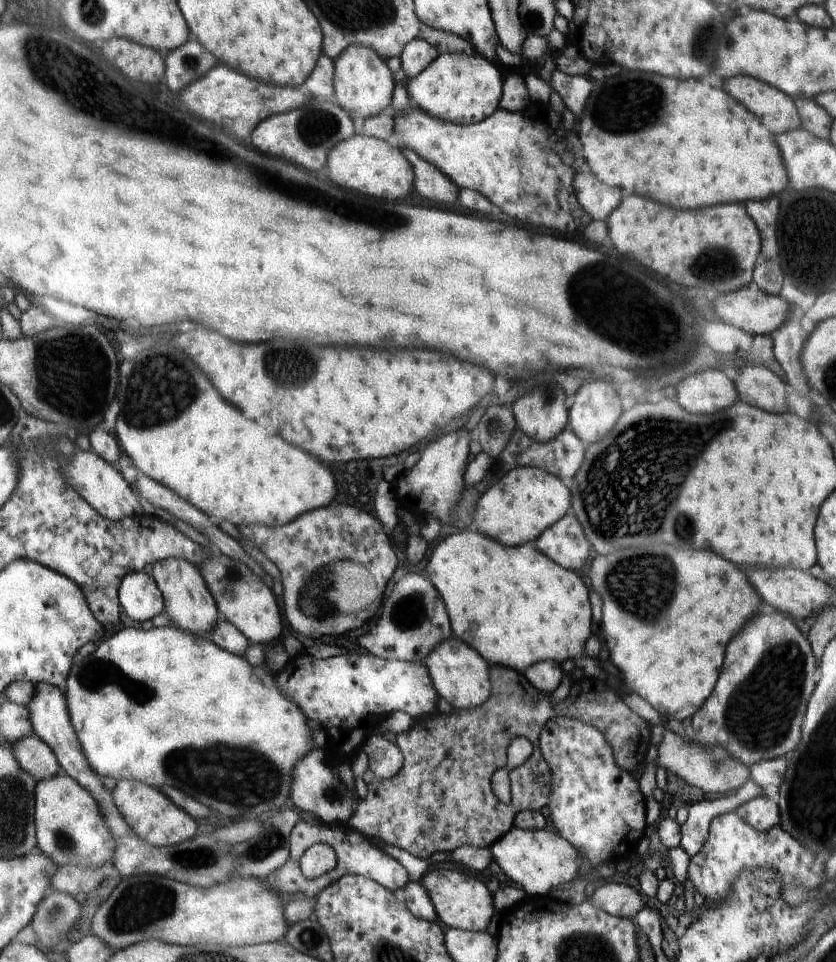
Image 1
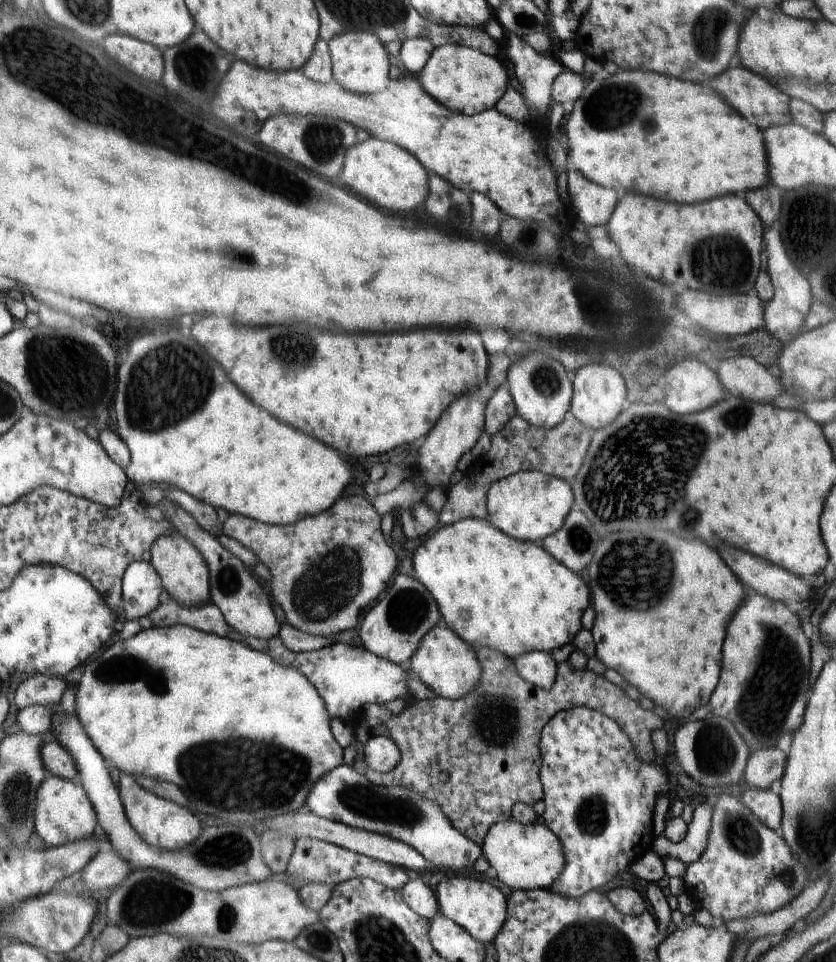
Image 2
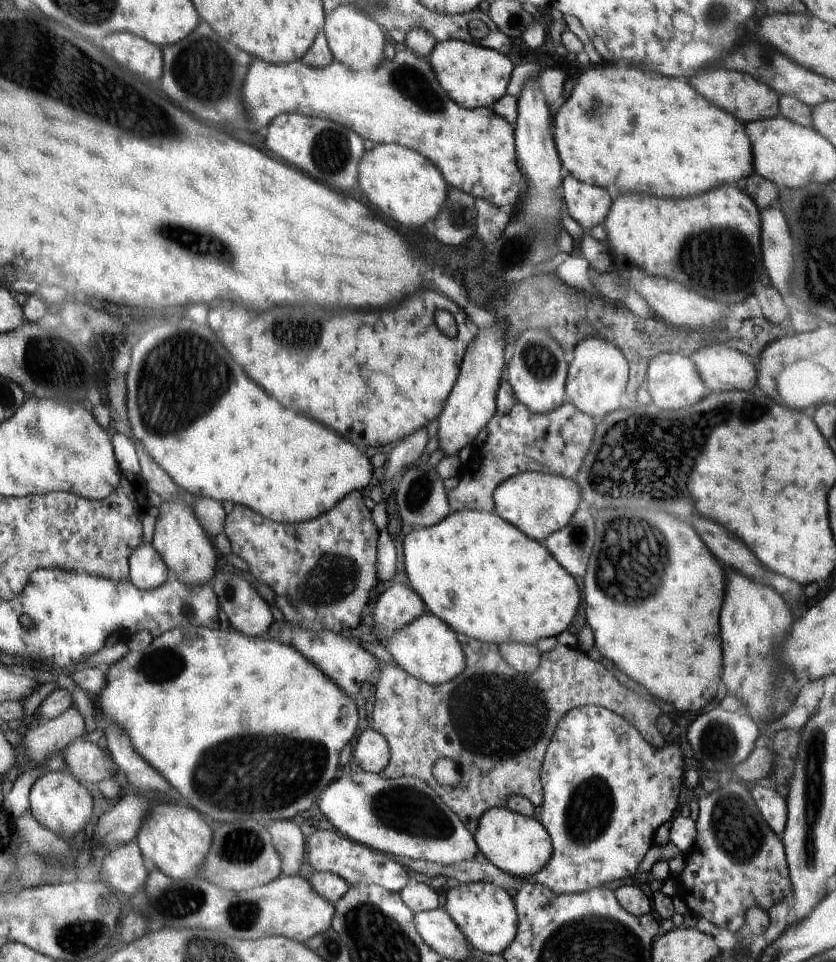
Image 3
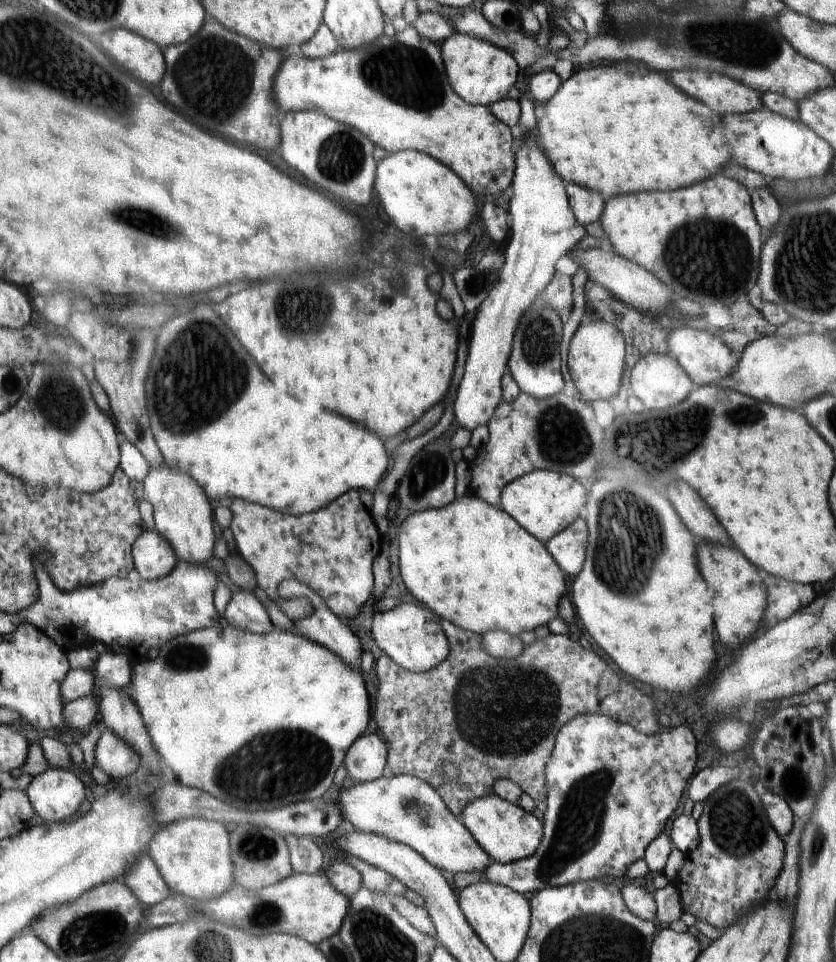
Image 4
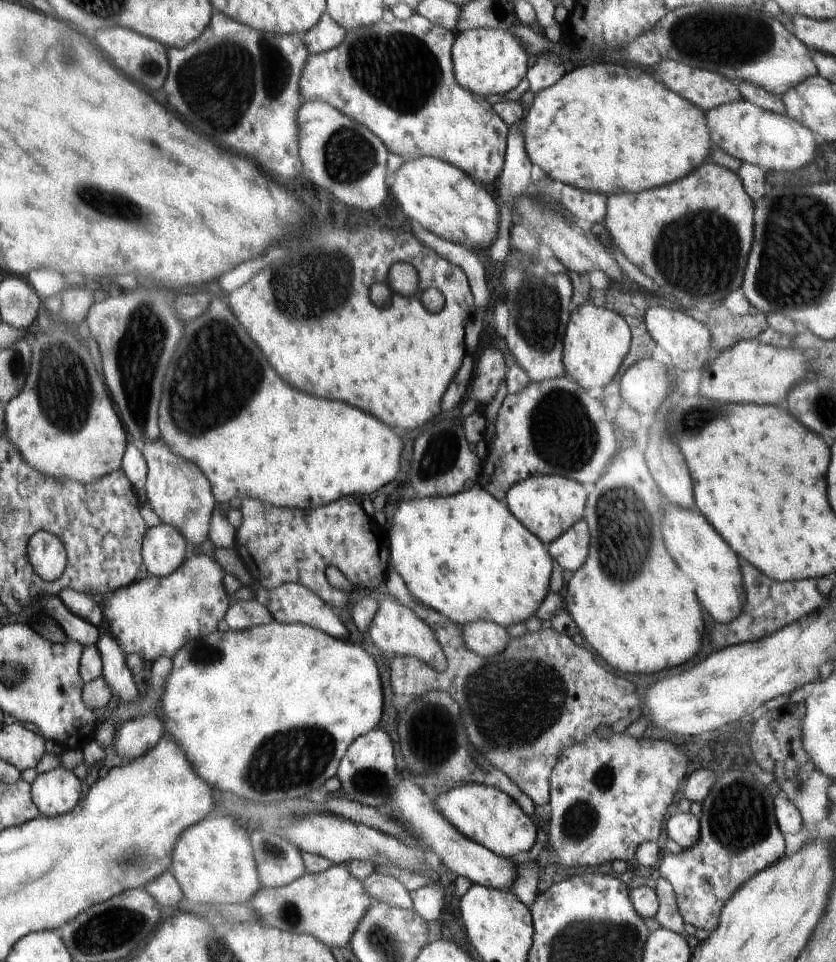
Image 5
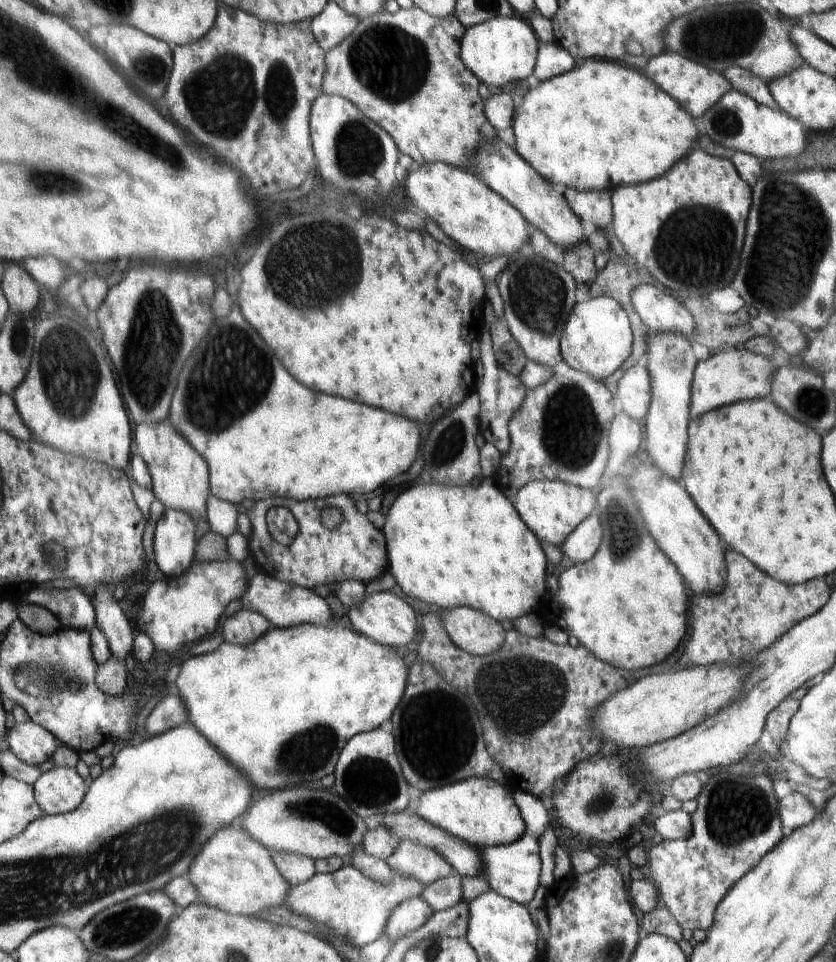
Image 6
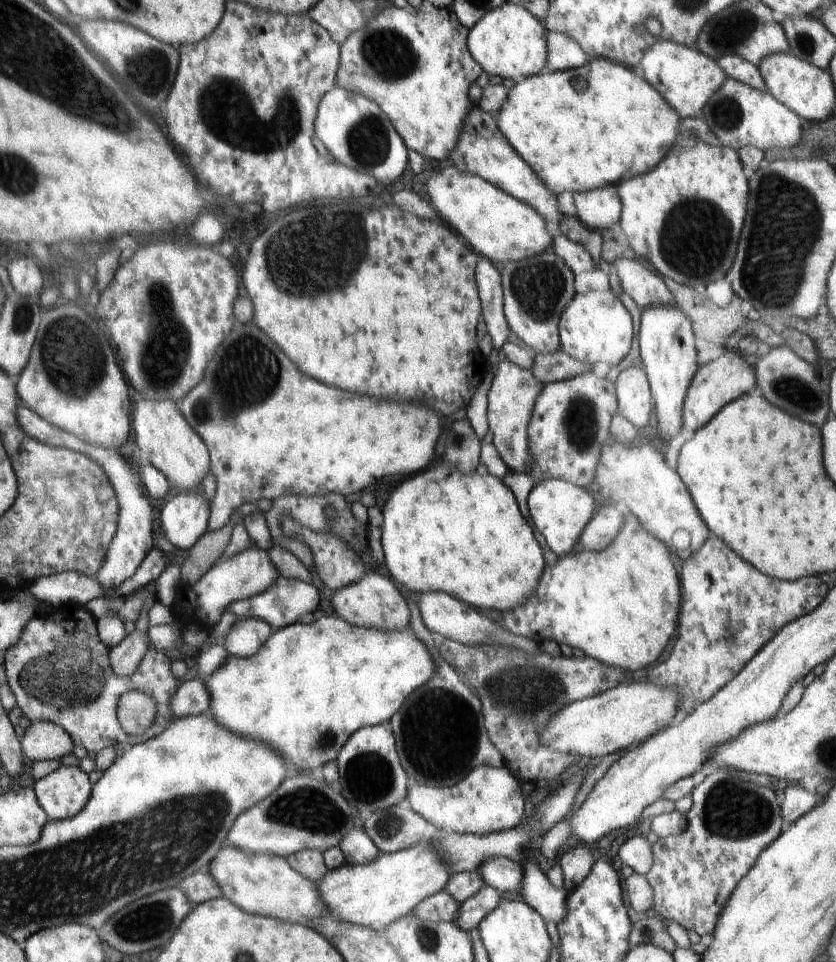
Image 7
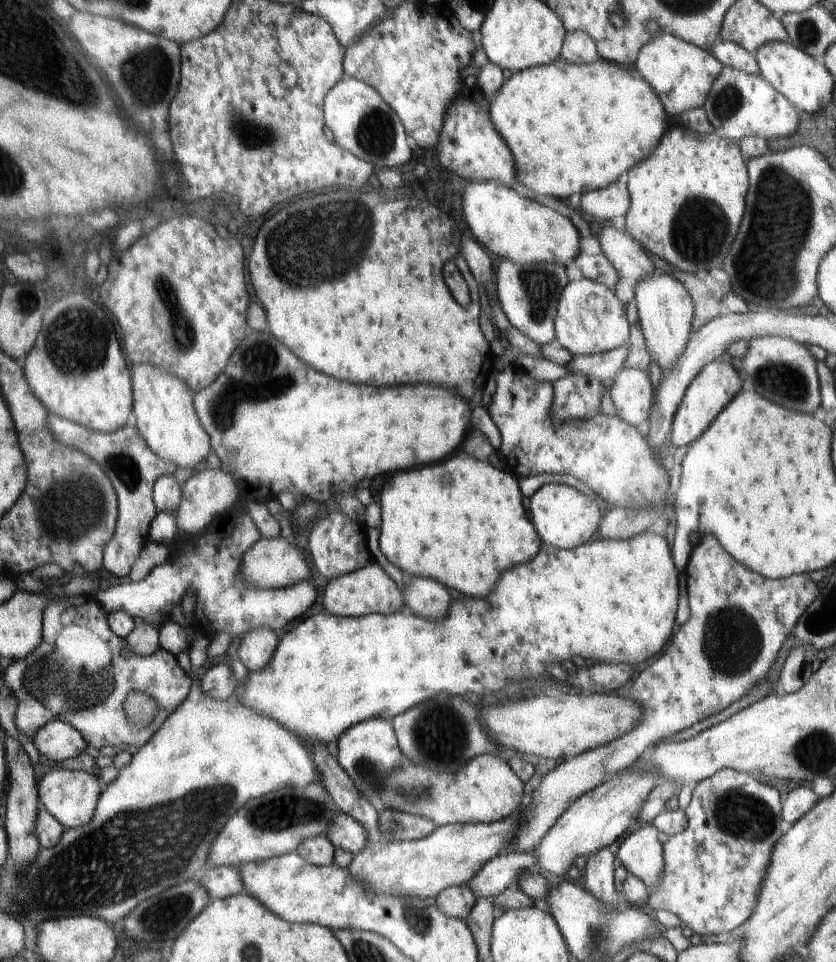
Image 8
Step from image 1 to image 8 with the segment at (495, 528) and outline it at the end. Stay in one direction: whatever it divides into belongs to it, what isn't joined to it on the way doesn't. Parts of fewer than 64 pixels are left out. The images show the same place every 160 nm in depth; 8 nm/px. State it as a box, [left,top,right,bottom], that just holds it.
[530,483,602,549]

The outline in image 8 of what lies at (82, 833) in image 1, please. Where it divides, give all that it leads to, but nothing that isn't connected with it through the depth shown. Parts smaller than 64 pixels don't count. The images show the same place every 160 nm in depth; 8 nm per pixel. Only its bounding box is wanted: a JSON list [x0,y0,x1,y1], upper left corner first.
[37,769,102,829]

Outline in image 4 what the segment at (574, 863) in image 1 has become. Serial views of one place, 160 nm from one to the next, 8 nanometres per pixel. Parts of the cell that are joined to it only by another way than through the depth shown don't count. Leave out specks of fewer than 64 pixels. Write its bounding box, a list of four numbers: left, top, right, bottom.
[460,792,543,862]

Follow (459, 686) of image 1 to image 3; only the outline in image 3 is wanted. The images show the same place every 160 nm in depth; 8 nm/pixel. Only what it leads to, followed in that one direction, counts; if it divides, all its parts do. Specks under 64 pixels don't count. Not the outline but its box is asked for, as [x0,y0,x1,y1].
[378,612,467,685]

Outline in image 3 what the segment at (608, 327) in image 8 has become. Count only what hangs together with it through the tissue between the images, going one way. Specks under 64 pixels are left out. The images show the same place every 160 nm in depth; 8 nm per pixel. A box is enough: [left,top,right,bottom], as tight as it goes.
[565,338,629,418]

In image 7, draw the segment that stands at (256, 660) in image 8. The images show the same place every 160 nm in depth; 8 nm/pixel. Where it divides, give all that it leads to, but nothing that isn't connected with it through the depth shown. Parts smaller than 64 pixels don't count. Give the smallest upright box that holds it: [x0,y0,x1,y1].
[225,619,275,658]

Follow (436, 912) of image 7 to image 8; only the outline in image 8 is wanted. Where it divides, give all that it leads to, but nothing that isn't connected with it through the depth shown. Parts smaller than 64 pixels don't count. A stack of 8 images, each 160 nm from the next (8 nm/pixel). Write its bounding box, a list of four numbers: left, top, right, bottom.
[436,886,477,920]

